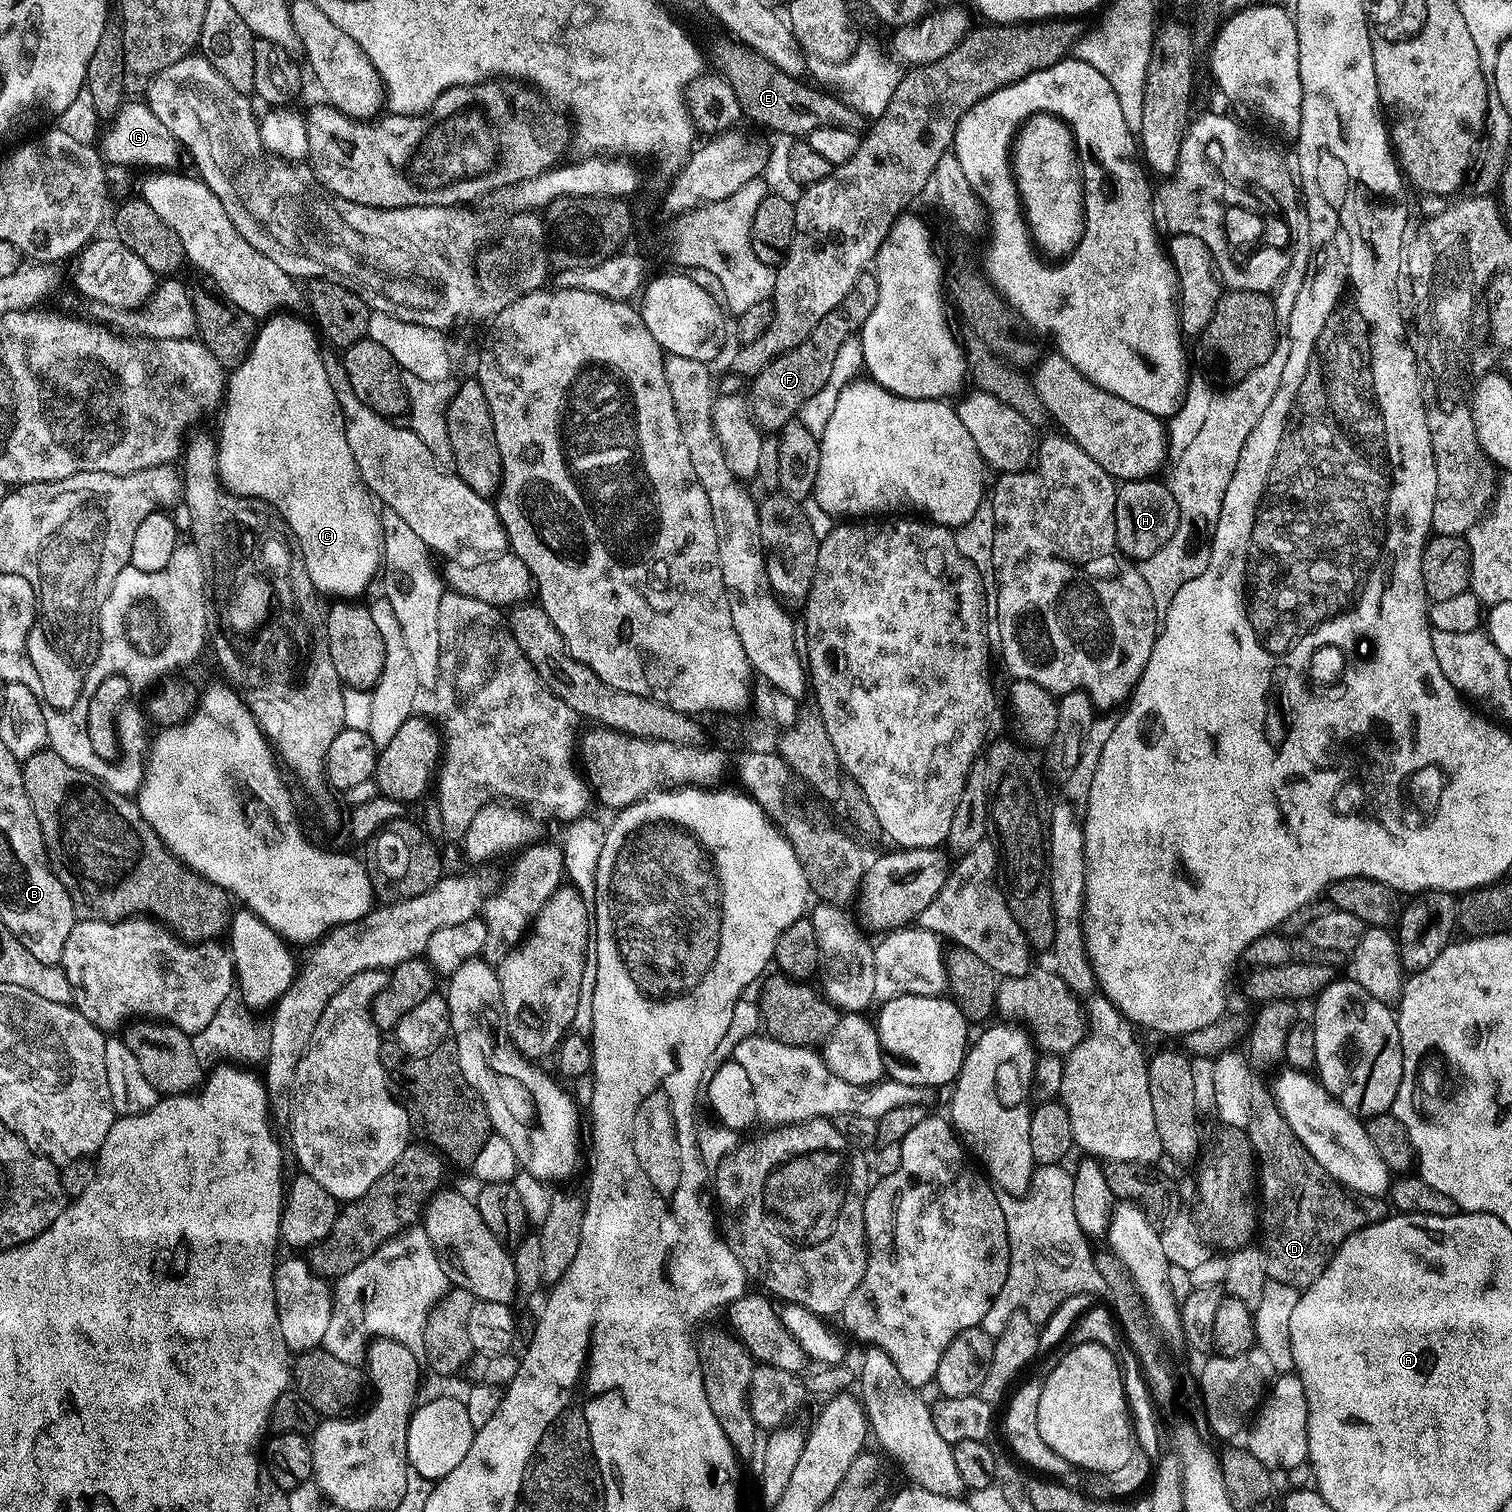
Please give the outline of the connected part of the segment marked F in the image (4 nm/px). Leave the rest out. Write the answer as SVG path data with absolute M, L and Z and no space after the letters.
M865 274L858 278L854 290L842 298L842 302L798 346L794 346L786 354L774 358L751 381L752 414L756 417L761 429L768 434L779 433L786 422L797 419L800 407L818 390L826 386L830 378L830 370L834 370L838 350L842 342L846 342L853 334L859 333L860 327L870 318L870 314L878 306L878 282L875 275Z

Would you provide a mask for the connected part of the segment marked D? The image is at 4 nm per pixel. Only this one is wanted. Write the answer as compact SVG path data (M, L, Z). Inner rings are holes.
M1253 1103L1246 1129L1258 1165L1258 1232L1264 1235L1262 1247L1268 1253L1268 1279L1303 1290L1326 1270L1346 1238L1385 1219L1390 1205L1379 1196L1351 1193L1326 1174L1298 1142L1275 1103L1267 1103Z

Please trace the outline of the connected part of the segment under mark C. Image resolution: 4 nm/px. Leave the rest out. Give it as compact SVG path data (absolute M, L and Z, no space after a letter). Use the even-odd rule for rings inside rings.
M276 314L265 319L259 325L256 341L248 351L248 357L237 368L231 369L226 380L226 395L222 401L224 417L220 420L220 434L218 433L219 449L217 452L220 479L225 488L229 488L234 494L248 496L251 500L264 500L272 508L276 508L277 514L285 517L296 544L300 547L300 556L305 562L305 568L309 572L310 581L317 593L324 591L336 596L334 598L360 598L368 588L368 582L377 577L381 569L381 557L384 554L383 536L380 529L380 513L374 503L374 497L364 484L362 474L358 474L358 462L354 462L354 454L350 454L350 445L346 443L346 426L342 418L342 410L338 406L338 398L334 394L334 386L330 386L328 377L328 364L320 357L321 337L317 329L307 319L299 320L296 314Z

